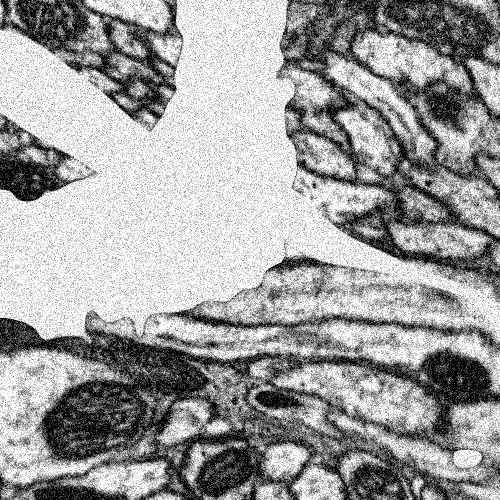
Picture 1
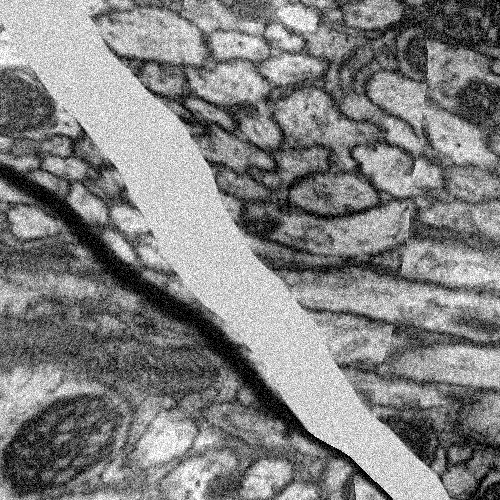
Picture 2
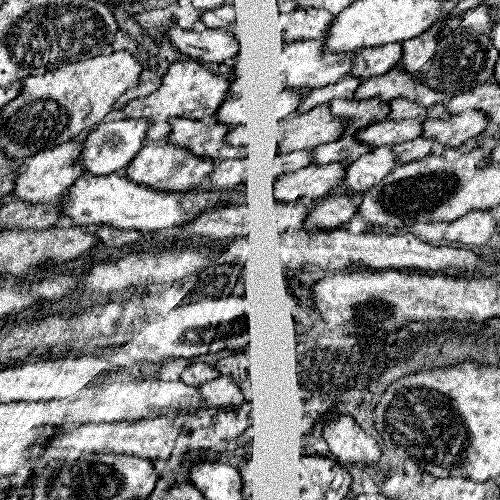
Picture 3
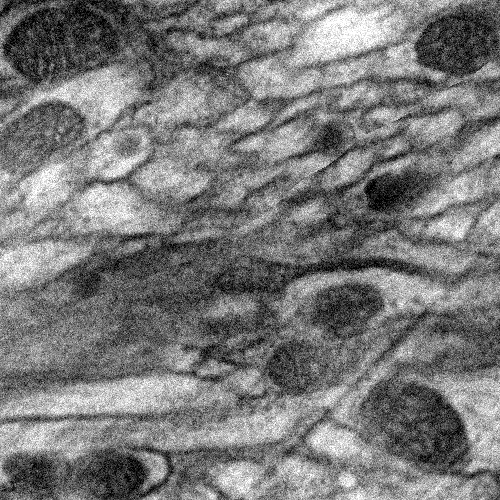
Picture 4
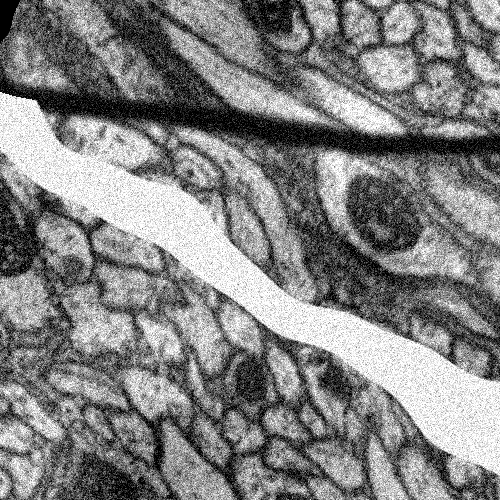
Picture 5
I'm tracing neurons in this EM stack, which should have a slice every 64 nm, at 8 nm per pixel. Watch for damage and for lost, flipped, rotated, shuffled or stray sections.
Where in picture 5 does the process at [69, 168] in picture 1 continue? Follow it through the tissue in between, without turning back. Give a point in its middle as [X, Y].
[288, 378]

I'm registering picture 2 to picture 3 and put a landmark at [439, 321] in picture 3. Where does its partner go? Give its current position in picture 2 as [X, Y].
[67, 322]

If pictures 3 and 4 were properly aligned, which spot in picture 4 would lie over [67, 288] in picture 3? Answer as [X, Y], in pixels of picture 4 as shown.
[72, 295]

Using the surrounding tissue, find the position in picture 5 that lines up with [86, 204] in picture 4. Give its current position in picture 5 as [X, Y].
[93, 151]

